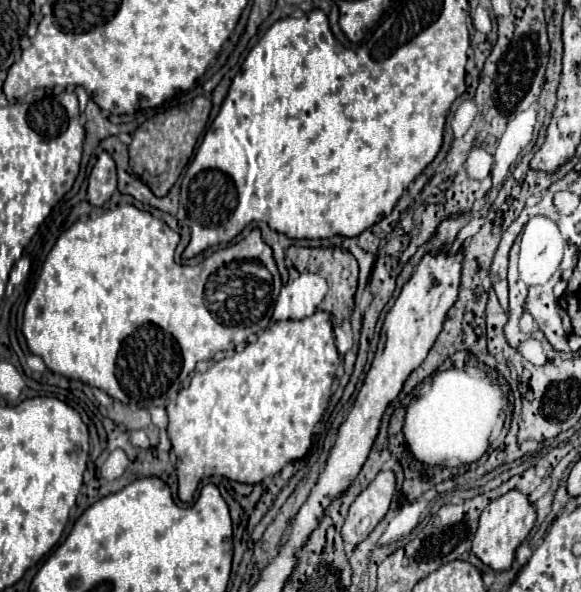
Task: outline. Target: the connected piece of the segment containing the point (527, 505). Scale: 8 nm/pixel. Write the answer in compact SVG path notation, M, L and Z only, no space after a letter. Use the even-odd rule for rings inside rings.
M510 490L508 494L492 500L478 522L478 530L476 536L472 540L472 552L484 562L488 564L492 570L500 572L500 570L508 570L512 566L514 560L514 552L518 548L518 544L528 536L528 532L532 530L536 520L536 508L534 504L528 500L526 494L518 492L518 490Z

